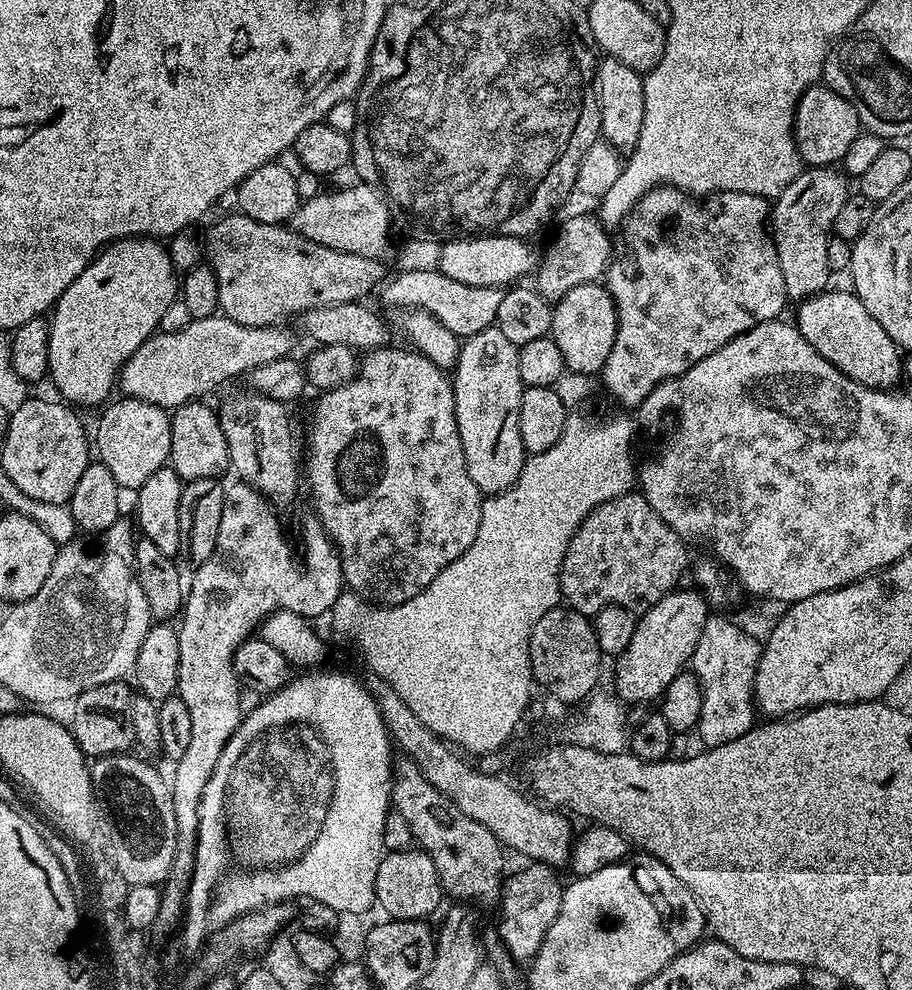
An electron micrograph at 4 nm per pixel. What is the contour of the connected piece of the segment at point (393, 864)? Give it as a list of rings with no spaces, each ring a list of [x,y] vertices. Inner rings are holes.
[[[409,846],[399,852],[388,852],[374,869],[374,900],[393,920],[424,920],[440,904],[442,889],[434,862],[427,852]]]

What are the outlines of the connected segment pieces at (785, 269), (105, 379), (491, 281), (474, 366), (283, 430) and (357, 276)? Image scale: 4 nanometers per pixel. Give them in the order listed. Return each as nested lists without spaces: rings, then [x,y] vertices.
[[[808,166],[775,197],[770,208],[770,231],[776,244],[778,262],[782,266],[782,282],[786,282],[789,301],[806,300],[829,287],[826,246],[834,235],[834,218],[842,202],[846,202],[850,195],[848,183],[849,177],[839,167]]]
[[[127,236],[125,240],[115,240],[92,259],[90,266],[86,266],[70,286],[66,286],[51,309],[47,379],[52,380],[53,386],[65,396],[61,397],[69,405],[103,405],[113,395],[112,388],[114,392],[117,387],[121,366],[132,357],[134,350],[138,350],[138,346],[142,346],[142,342],[149,340],[159,329],[162,313],[177,296],[178,273],[167,247],[159,239]]]
[[[469,236],[467,238],[452,238],[441,243],[440,264],[438,270],[446,274],[446,278],[454,278],[454,282],[462,282],[466,286],[490,286],[504,288],[515,285],[524,275],[535,273],[538,267],[538,252],[531,248],[527,239],[519,236]]]
[[[494,326],[467,337],[452,374],[455,422],[466,458],[467,473],[483,495],[506,491],[517,481],[528,454],[518,430],[523,384],[518,372],[517,345]]]
[[[251,390],[232,392],[218,404],[222,434],[226,434],[228,443],[231,471],[236,471],[243,483],[249,484],[277,509],[294,503],[296,491],[302,488],[302,472],[296,469],[296,440],[292,437],[292,420],[284,408],[287,408],[285,401]]]
[[[243,214],[224,216],[206,236],[206,260],[218,280],[219,311],[247,328],[275,325],[291,312],[354,304],[385,283],[384,260],[318,246],[284,224],[263,224]]]

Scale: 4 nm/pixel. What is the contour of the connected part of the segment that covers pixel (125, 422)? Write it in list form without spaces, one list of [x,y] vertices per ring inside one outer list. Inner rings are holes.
[[[113,399],[103,409],[105,412],[96,424],[96,436],[94,432],[94,452],[95,455],[96,452],[100,455],[97,456],[99,463],[104,464],[110,474],[114,474],[114,482],[118,482],[121,489],[138,490],[146,482],[146,478],[154,474],[154,470],[169,463],[172,417],[165,409],[150,402],[119,399]]]

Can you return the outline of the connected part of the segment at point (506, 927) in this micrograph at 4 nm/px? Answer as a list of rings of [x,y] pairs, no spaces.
[[[535,862],[527,865],[521,872],[516,872],[507,877],[502,885],[502,895],[498,901],[500,908],[500,928],[498,935],[504,945],[509,948],[512,955],[523,958],[535,949],[538,944],[538,934],[543,934],[554,922],[554,918],[560,909],[564,888],[556,877],[555,867],[538,864]]]

